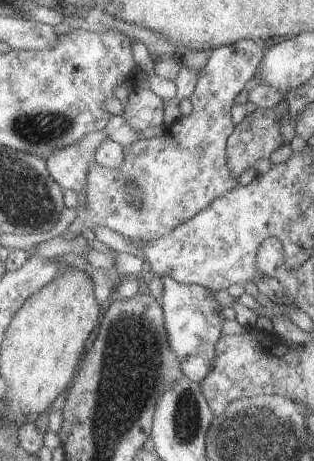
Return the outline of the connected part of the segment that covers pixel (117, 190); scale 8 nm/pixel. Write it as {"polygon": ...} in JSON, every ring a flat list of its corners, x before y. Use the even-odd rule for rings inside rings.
{"polygon":[[243,40,216,47,208,52,207,64,201,68,199,81,195,85,195,91,190,100,193,105,191,114,187,117,181,116,174,123,166,126,163,133,149,139,139,140,133,145,129,145,128,159,121,169,109,169,95,161,89,173,89,185,86,187,86,202,82,207,77,207,77,217,70,228,64,233,65,239,74,240,82,236,85,229,95,229,95,227,109,227,130,239,157,239,172,232,177,225,184,224,197,213,203,212,209,205,225,195,231,189,240,185,239,180,231,175,231,171,226,162,226,147,229,136,235,131,235,124,231,119,231,108,235,97,243,91,248,82,256,78,259,66,265,57,266,48,262,48,255,40],[133,185,141,187,145,191,145,205,137,205,136,198,133,197]]}

